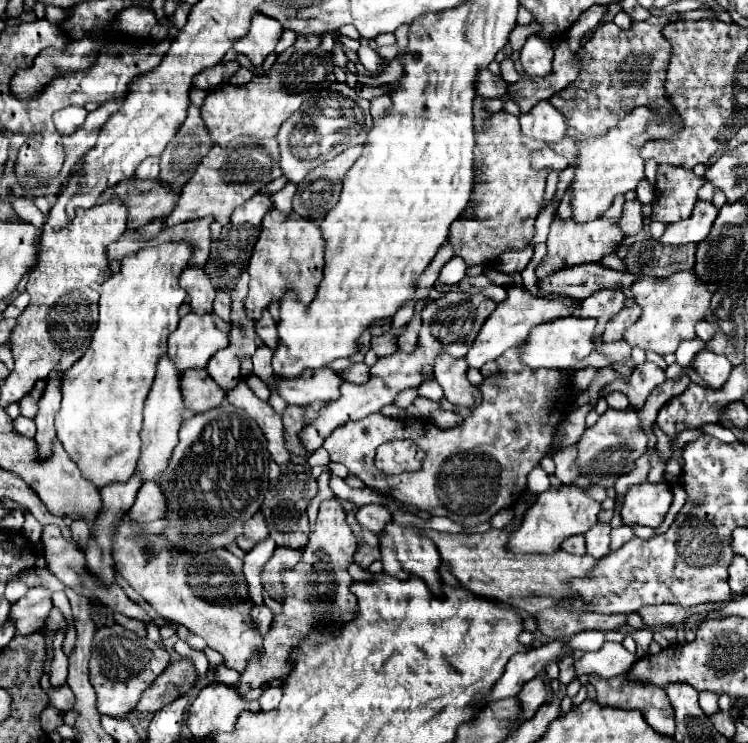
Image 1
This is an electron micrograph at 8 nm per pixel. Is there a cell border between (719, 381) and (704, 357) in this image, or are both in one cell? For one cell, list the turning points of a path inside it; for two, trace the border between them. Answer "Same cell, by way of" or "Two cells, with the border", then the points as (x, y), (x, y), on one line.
Same cell, by way of (713, 369)

